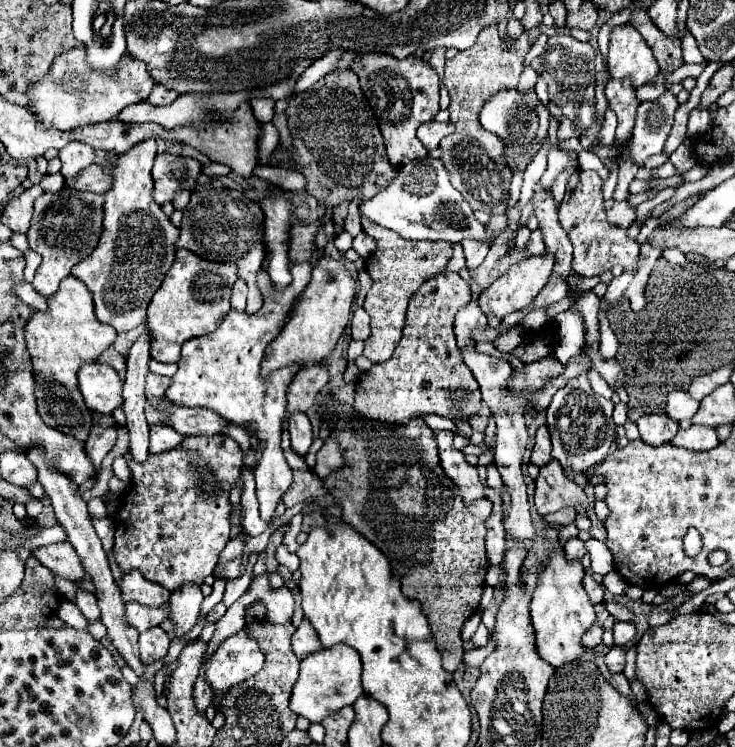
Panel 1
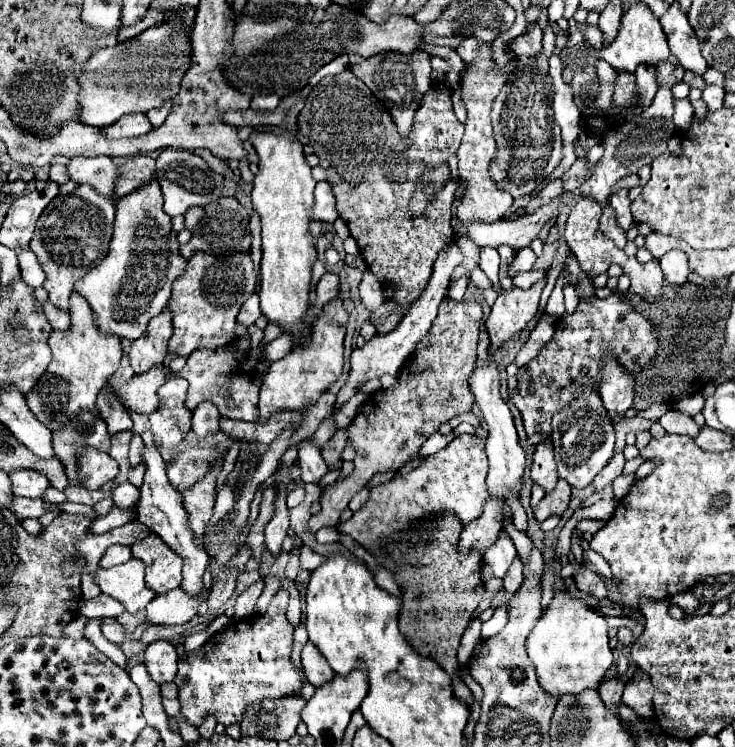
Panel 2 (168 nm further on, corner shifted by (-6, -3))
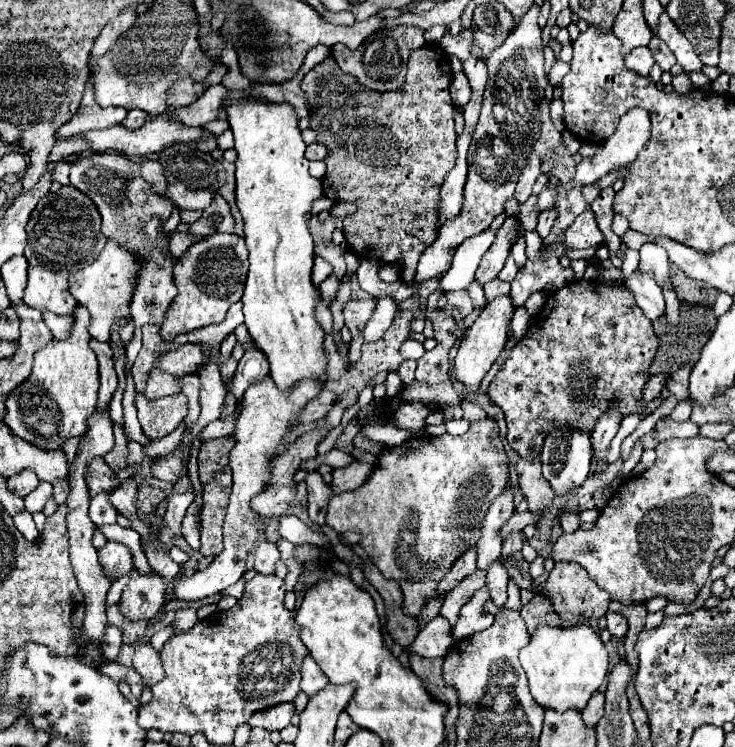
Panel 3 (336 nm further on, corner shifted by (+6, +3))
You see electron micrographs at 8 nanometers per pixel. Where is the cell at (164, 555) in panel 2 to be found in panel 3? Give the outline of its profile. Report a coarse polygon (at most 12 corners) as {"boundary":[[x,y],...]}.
{"boundary":[[132,573],[118,601],[126,621],[152,621],[166,601],[164,579]]}

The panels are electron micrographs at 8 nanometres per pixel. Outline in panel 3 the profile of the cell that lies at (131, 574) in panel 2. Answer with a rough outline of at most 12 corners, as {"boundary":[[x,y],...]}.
{"boundary":[[106,541],[100,563],[116,581],[132,569],[132,553]]}

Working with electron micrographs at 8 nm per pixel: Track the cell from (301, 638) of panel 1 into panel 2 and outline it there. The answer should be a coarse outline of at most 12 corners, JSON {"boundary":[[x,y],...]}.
{"boundary":[[308,641],[302,649],[306,679],[320,687],[334,671]]}

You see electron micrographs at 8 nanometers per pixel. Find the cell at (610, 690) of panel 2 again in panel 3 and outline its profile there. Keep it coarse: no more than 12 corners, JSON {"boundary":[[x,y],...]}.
{"boundary":[[596,695],[582,711],[584,725],[596,727],[604,713],[604,695]]}

